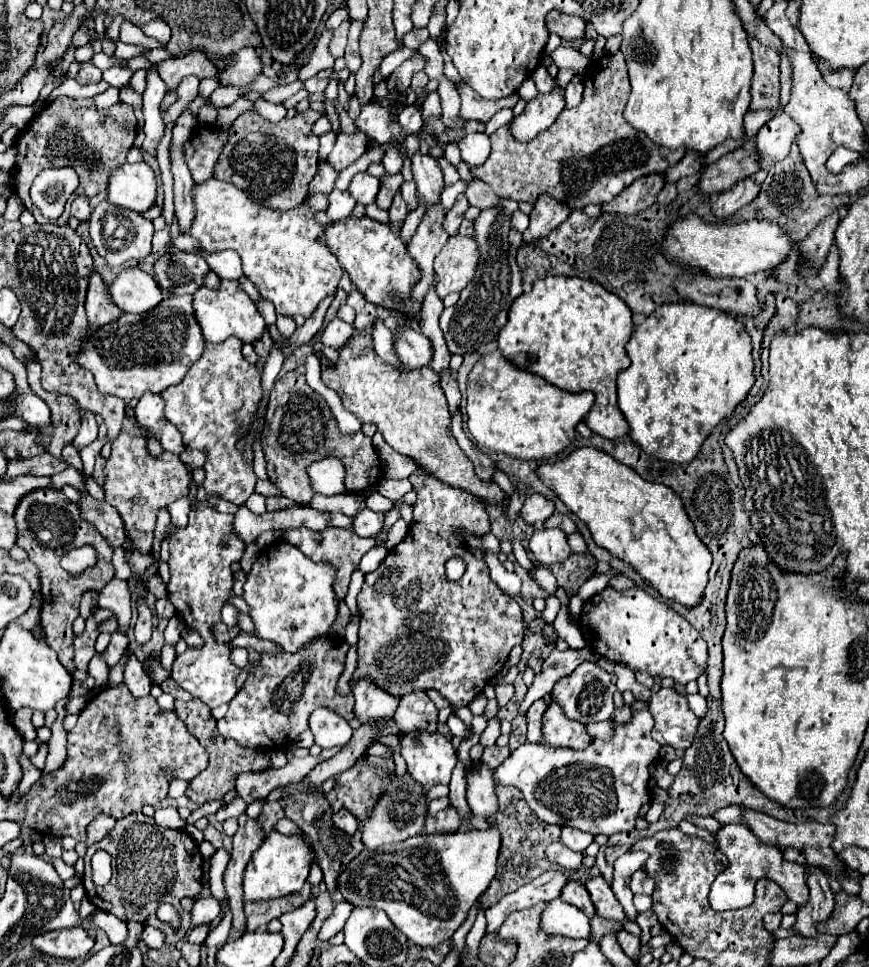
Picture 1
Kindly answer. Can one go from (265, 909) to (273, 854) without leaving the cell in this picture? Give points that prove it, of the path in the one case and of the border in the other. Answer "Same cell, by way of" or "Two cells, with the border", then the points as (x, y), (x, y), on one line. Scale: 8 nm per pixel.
Two cells, with the border (244, 901), (270, 900), (290, 896), (300, 892), (307, 882)

